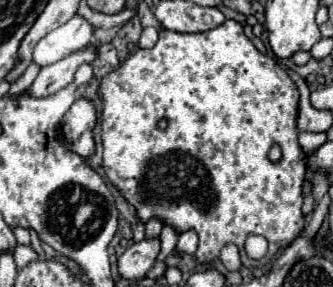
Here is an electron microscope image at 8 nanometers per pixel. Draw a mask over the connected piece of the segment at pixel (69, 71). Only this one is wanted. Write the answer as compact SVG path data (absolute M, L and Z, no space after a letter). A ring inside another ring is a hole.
M87 46L79 52L73 52L71 56L51 64L51 66L45 66L39 70L35 82L25 90L21 92L19 96L27 94L27 96L33 96L33 98L45 98L45 96L51 96L55 92L59 92L61 88L65 88L67 84L73 82L73 76L75 76L75 70L79 68L79 64L83 62L91 62L95 58L95 50L93 46Z

